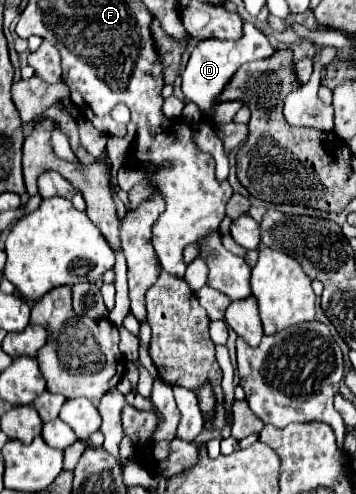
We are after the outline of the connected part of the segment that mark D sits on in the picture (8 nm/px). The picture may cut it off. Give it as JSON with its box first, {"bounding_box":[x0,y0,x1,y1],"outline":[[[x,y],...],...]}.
{"bounding_box":[181,22,275,120],"outline":[[[245,22],[243,26],[243,38],[237,42],[231,40],[217,40],[217,38],[207,38],[201,40],[195,50],[189,56],[187,68],[183,72],[183,84],[181,90],[185,94],[185,98],[189,102],[195,102],[199,106],[199,112],[203,118],[211,120],[215,114],[215,106],[217,106],[217,98],[221,96],[221,92],[229,86],[233,74],[247,62],[251,60],[265,60],[275,52],[275,48],[269,44],[269,40],[265,38],[263,32],[259,32],[251,22]]]}

